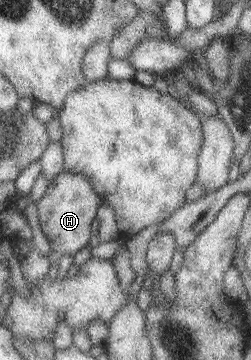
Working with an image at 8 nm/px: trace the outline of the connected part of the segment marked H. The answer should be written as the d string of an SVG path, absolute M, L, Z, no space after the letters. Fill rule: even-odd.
M61 171L55 175L36 201L39 228L49 242L50 250L59 256L73 256L91 241L91 222L101 204L87 179L81 174Z

